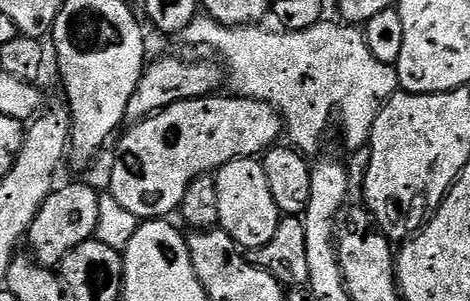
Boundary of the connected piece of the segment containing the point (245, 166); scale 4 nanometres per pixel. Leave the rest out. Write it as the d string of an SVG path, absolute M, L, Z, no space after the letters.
M243 158L228 162L218 169L216 179L220 194L218 222L221 231L227 232L243 250L259 248L272 242L272 234L276 234L280 213L272 198L272 190L268 186L268 177L264 174L261 159Z

